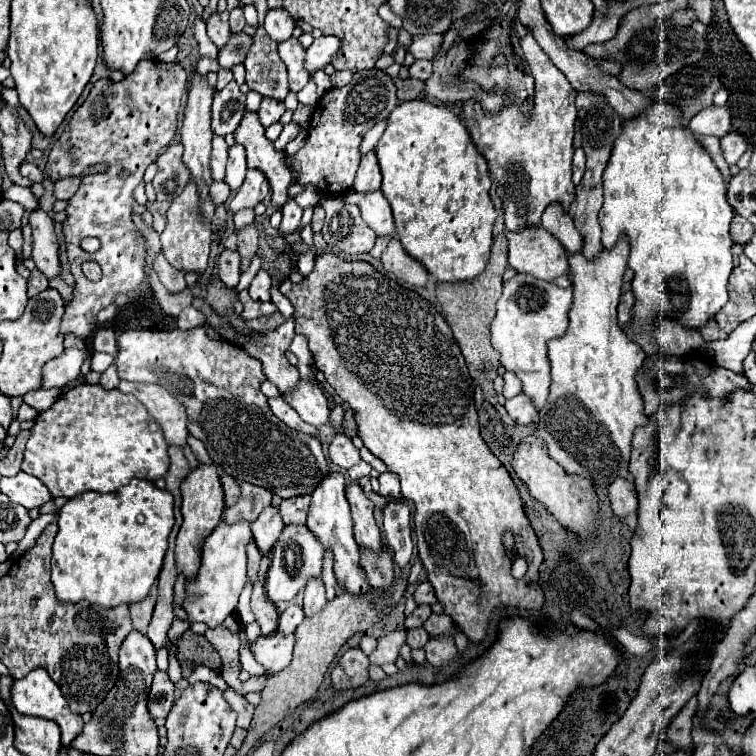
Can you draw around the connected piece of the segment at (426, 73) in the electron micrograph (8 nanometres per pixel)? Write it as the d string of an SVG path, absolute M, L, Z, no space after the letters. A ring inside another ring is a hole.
M416 60L416 62L410 66L410 76L426 82L426 80L432 76L432 62L430 62L430 60Z

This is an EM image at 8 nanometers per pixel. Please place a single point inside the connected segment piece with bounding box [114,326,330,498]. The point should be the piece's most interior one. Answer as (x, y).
(219, 385)

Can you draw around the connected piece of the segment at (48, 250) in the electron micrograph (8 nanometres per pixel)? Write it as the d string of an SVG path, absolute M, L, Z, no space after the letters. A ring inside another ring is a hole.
M36 210L30 216L32 236L34 236L34 248L32 248L32 260L36 262L36 268L48 278L60 278L60 260L58 260L58 238L54 232L52 218Z

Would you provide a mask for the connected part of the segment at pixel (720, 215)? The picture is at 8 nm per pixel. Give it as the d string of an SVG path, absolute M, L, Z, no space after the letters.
M656 102L646 112L622 122L622 132L614 140L614 148L610 152L610 160L608 160L608 164L604 168L604 174L602 174L602 188L604 188L604 204L602 204L600 214L598 214L598 220L600 220L600 226L602 226L602 244L606 248L612 246L616 242L616 238L620 238L622 232L628 236L628 242L630 242L628 266L634 270L632 292L636 296L636 306L634 306L632 314L636 318L636 330L638 332L652 332L654 330L654 318L660 312L670 316L678 324L688 326L688 328L698 328L698 326L706 324L708 318L714 316L726 304L726 298L728 298L728 276L730 276L730 270L732 270L732 252L730 252L730 248L734 244L732 238L730 238L728 228L730 228L734 210L726 200L726 184L724 184L722 172L716 168L716 164L712 162L710 154L700 146L700 142L694 138L694 134L686 128L686 124L682 120L682 112L680 112L678 106L668 104L668 102Z

